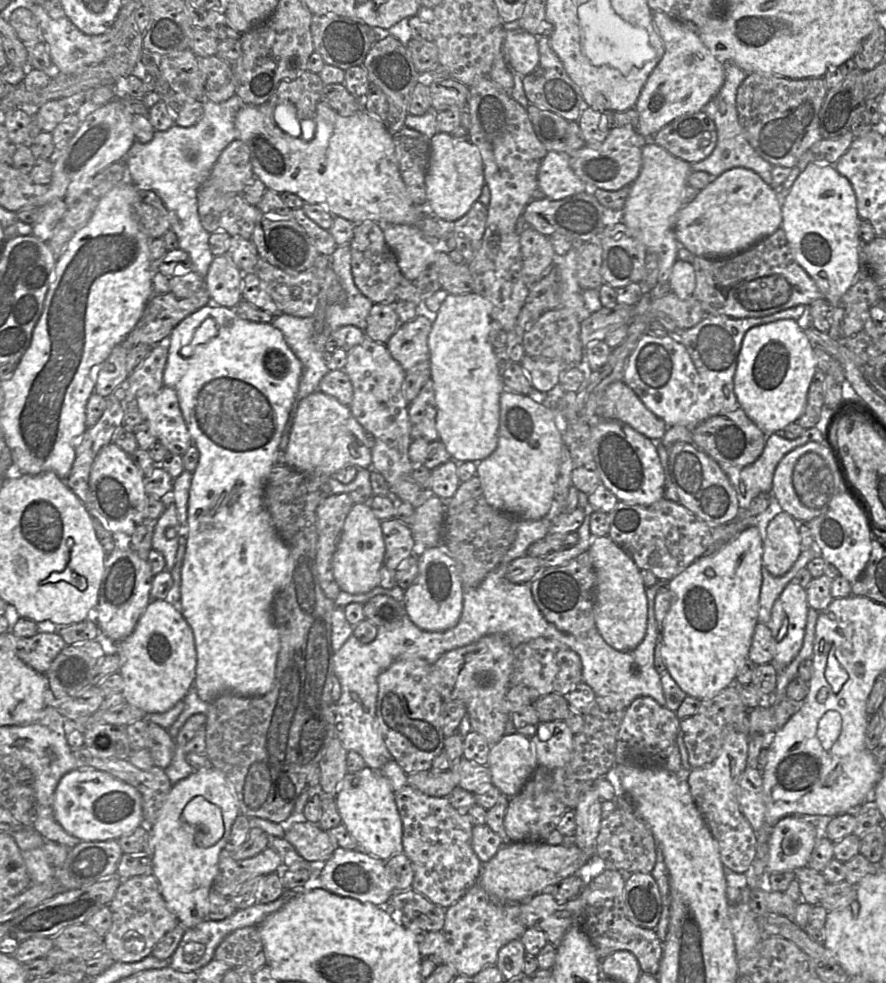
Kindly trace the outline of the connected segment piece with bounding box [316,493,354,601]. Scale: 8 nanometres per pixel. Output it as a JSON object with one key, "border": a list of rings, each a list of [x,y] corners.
{"border":[[[346,493],[331,494],[317,508],[317,574],[325,596],[335,600],[341,591],[332,569],[333,556],[345,520],[354,503]]]}

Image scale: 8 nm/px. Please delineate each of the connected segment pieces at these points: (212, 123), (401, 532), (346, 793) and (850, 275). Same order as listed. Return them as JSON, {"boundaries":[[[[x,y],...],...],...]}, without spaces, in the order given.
{"boundaries":[[[[236,94],[220,103],[204,100],[203,114],[196,124],[189,127],[181,127],[174,124],[166,131],[155,131],[150,142],[140,143],[135,141],[124,158],[127,178],[130,178],[138,189],[154,191],[160,197],[167,209],[170,229],[172,229],[177,236],[179,248],[189,255],[191,269],[204,278],[208,273],[214,255],[210,250],[210,233],[202,226],[197,211],[197,191],[208,179],[211,169],[221,152],[228,144],[237,138],[235,119],[237,112],[242,107],[243,102]]],[[[395,519],[381,521],[381,529],[385,543],[383,566],[397,571],[412,555],[415,542],[411,529]]],[[[369,767],[347,773],[335,795],[342,824],[358,843],[358,848],[383,861],[403,852],[402,820],[395,802],[395,792],[380,771]]],[[[810,162],[794,181],[788,195],[781,205],[782,225],[789,247],[799,265],[815,281],[824,298],[833,306],[831,327],[828,331],[832,339],[842,337],[844,308],[840,306],[841,297],[853,284],[862,267],[861,237],[859,231],[859,215],[855,192],[847,178],[842,176],[828,162]]]]}

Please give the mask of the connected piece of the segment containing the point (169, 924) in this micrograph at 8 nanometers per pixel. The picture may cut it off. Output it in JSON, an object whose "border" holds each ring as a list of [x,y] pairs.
{"border":[[[152,873],[123,880],[109,904],[112,925],[104,936],[105,952],[115,962],[138,962],[152,953],[154,946],[178,924],[177,917],[167,908],[157,878]]]}

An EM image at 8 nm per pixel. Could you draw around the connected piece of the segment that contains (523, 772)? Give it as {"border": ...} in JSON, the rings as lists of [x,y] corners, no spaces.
{"border":[[[519,733],[504,735],[491,746],[487,766],[492,784],[508,798],[517,795],[538,767],[530,737]]]}

